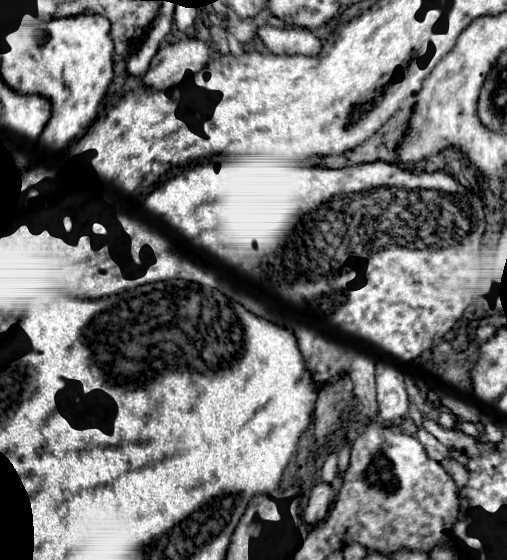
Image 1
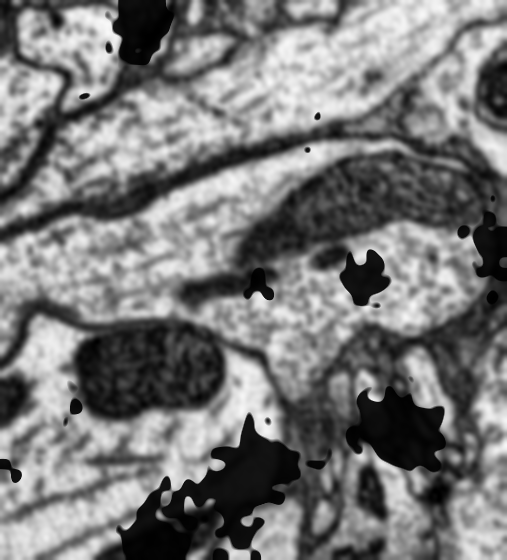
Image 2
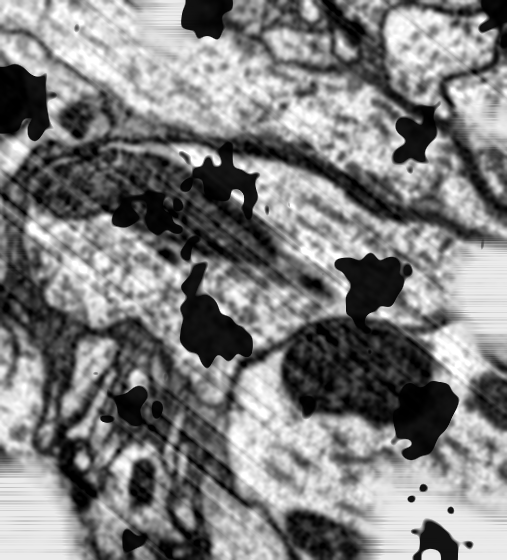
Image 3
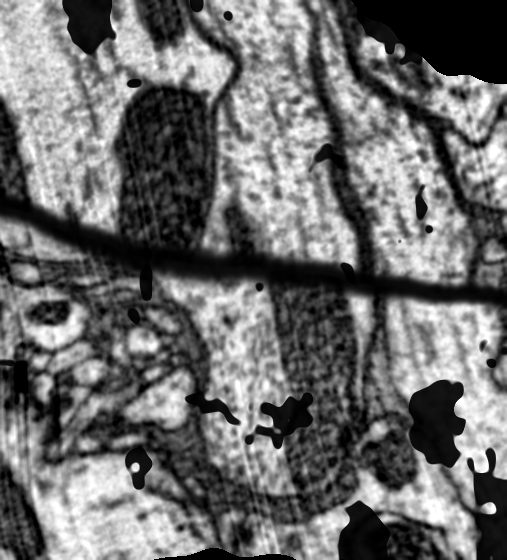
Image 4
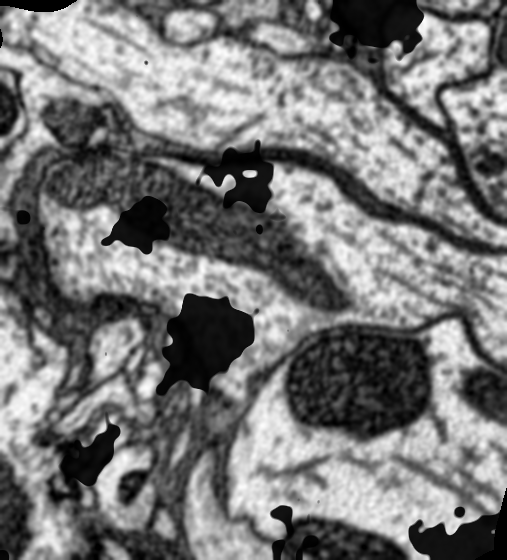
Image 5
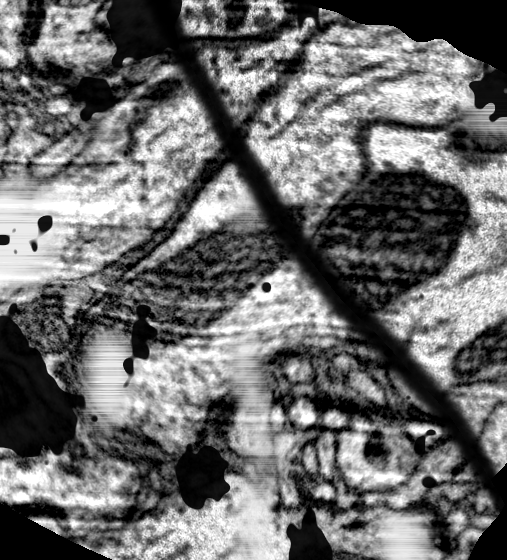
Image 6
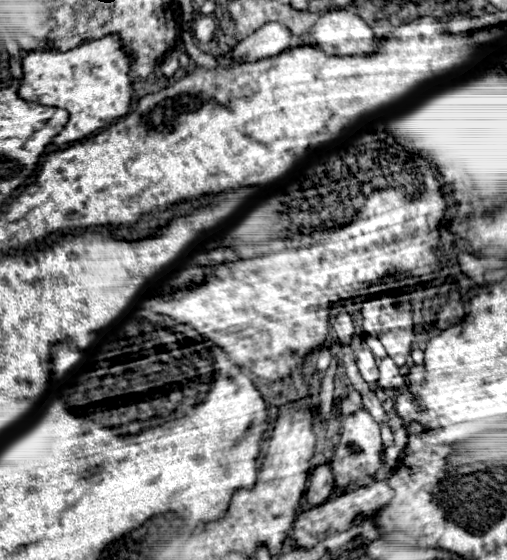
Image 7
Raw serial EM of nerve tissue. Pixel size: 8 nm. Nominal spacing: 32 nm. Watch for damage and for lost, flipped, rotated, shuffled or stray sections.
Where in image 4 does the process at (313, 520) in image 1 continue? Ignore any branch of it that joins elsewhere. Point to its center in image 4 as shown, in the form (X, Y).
(26, 273)

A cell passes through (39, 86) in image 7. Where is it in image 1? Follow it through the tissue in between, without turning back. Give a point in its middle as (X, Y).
(75, 58)

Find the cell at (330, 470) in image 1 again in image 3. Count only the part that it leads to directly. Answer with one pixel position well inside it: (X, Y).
(182, 453)

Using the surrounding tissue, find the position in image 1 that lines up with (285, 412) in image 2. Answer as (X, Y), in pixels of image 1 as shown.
(308, 398)

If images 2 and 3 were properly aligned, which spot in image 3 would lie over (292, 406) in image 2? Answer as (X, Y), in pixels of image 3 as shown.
(210, 406)

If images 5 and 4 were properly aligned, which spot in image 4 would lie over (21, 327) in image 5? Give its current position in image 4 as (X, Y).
(182, 506)

